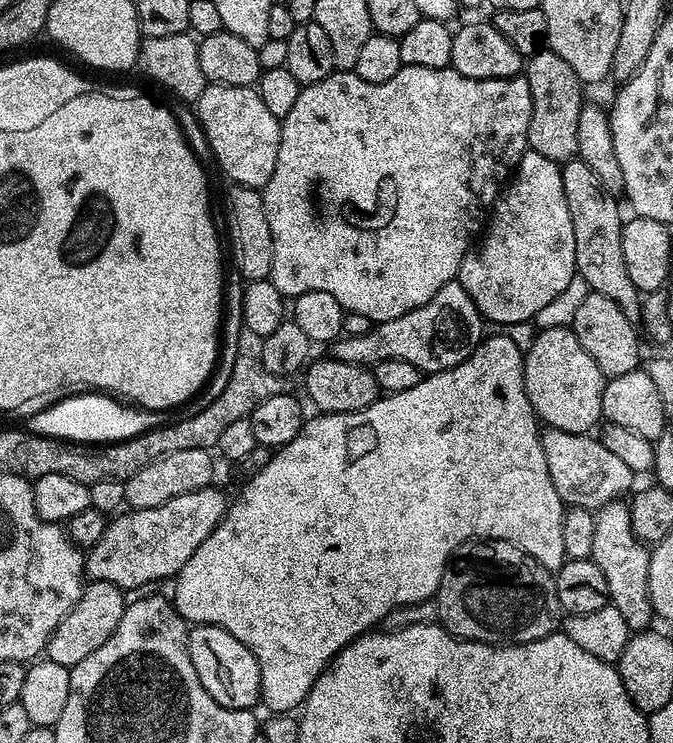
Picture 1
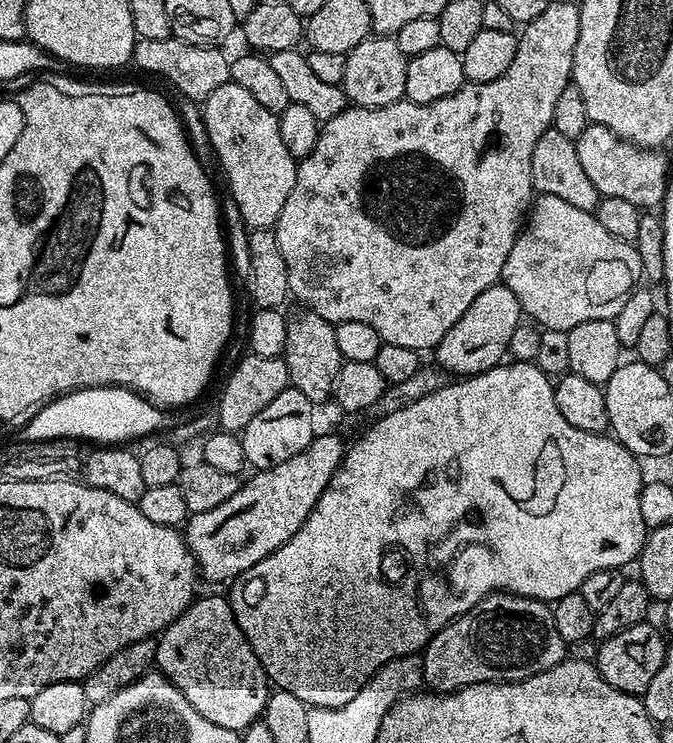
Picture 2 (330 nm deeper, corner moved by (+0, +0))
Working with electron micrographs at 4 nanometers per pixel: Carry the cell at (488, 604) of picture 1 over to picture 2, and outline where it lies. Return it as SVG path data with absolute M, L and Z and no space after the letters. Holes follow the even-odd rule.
M491 592L486 598L482 598L482 602L470 606L470 610L466 610L466 614L454 618L442 630L438 630L438 634L434 634L434 638L422 649L424 659L423 687L438 693L457 692L466 686L474 686L475 684L509 684L515 680L525 680L534 674L542 674L542 670L550 670L554 666L558 666L566 658L564 651L566 651L564 639L562 634L558 634L558 626L554 626L554 614L545 601L535 600L533 596L515 596L512 592Z

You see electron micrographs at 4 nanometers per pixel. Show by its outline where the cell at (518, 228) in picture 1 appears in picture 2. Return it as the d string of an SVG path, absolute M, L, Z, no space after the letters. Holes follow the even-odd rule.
M543 194L537 195L530 205L526 223L510 250L510 258L506 258L502 277L503 284L514 290L514 298L518 298L521 313L527 319L529 316L530 319L537 320L532 322L541 329L549 328L560 334L567 334L582 322L615 321L618 310L622 310L626 298L641 280L640 259L635 243L614 238L614 234L609 234L593 213L578 210L578 206L570 206L570 202L562 198Z

